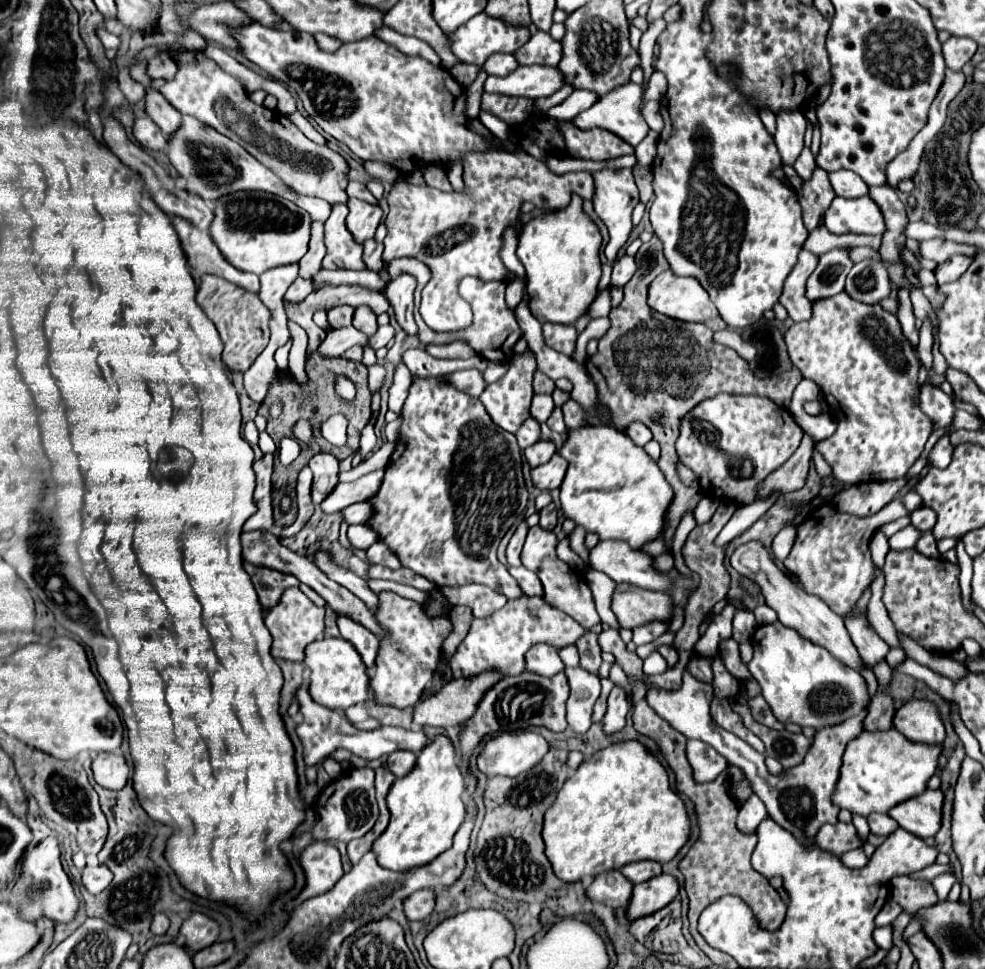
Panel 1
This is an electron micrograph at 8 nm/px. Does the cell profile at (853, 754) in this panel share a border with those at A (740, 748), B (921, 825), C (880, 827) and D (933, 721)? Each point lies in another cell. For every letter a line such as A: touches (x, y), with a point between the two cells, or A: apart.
A: touches (839, 771)
B: touches (906, 799)
C: touches (877, 812)
D: touches (915, 740)

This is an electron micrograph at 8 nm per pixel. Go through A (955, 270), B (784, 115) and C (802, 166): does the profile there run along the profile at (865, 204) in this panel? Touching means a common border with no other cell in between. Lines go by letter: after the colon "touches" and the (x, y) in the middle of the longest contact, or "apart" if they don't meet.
A: apart
B: apart
C: apart

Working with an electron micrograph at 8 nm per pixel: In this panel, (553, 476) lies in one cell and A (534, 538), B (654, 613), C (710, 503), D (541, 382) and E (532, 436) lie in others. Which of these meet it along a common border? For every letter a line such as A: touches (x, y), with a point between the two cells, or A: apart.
A: apart
B: apart
C: apart
D: apart
E: apart

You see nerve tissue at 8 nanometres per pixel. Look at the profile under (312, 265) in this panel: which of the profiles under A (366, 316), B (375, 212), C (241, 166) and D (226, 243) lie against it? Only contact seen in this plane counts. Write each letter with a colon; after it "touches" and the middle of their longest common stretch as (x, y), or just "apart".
A: apart
B: apart
C: touches (318, 221)
D: touches (308, 242)

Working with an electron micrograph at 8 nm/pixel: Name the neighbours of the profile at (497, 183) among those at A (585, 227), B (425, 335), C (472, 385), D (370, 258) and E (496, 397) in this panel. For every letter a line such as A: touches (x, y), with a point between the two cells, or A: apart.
A: touches (569, 202)
B: touches (427, 324)
C: apart
D: touches (382, 252)
E: apart

